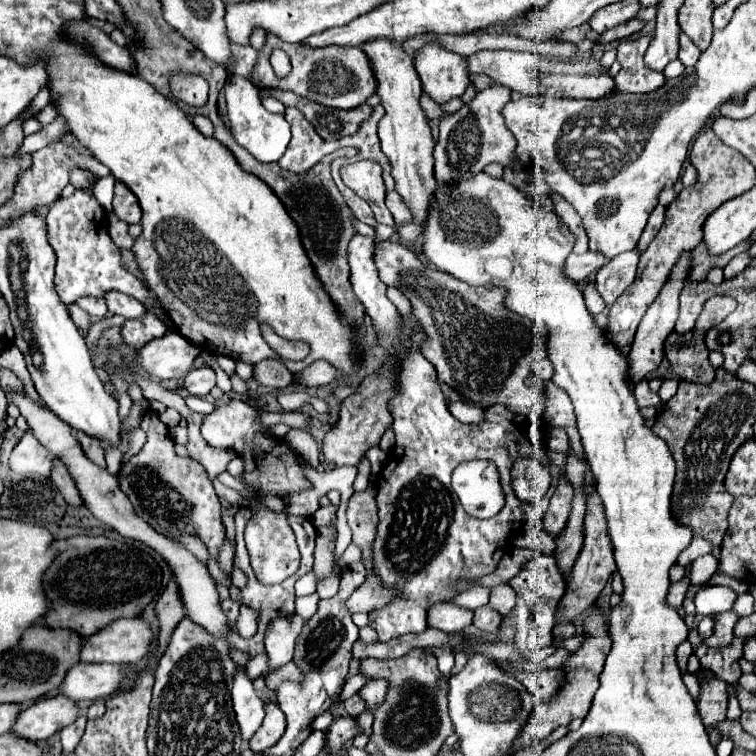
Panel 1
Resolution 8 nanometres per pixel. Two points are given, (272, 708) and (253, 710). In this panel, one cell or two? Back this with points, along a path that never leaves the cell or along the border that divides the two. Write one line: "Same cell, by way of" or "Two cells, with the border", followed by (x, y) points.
Two cells, with the border (246, 745), (250, 741), (250, 738), (253, 737), (255, 733), (257, 733), (258, 728), (262, 725), (265, 716), (265, 707)

